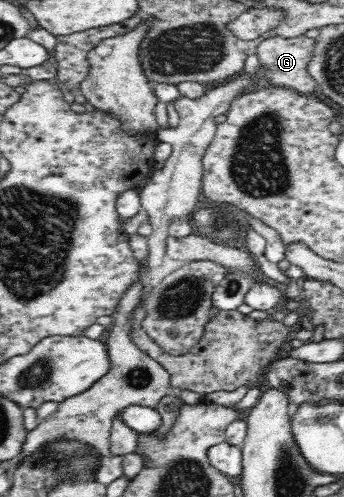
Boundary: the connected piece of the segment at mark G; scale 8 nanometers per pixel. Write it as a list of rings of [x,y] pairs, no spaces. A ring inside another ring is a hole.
[[[304,34],[295,38],[283,38],[273,36],[273,38],[263,39],[256,46],[256,54],[260,66],[264,70],[263,78],[269,84],[277,84],[279,87],[292,88],[295,92],[303,96],[312,96],[315,90],[315,79],[308,73],[307,63],[312,59],[315,41]]]

